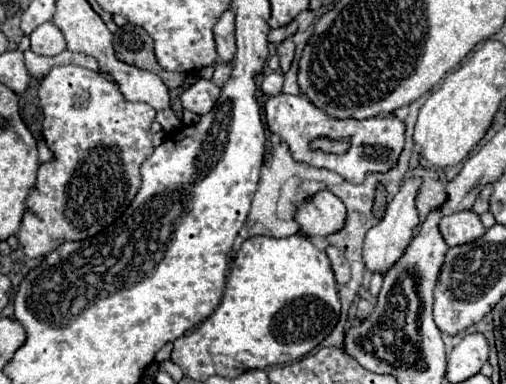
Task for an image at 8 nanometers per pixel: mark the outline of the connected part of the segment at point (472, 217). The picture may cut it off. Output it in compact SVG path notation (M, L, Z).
M460 211L446 215L440 221L440 233L450 247L456 247L476 241L486 233L486 229L474 211Z

